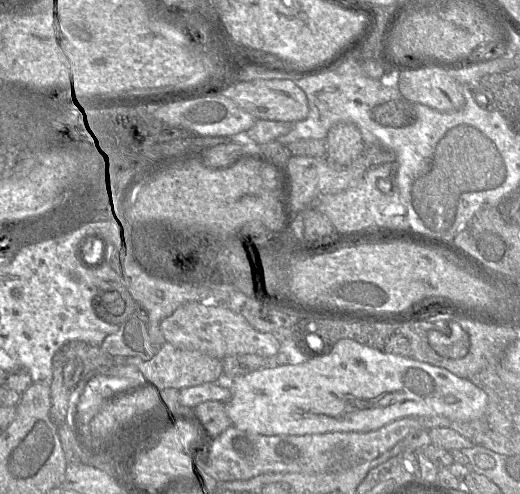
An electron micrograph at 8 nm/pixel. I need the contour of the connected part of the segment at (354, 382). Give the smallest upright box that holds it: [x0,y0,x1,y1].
[227,339,488,436]

